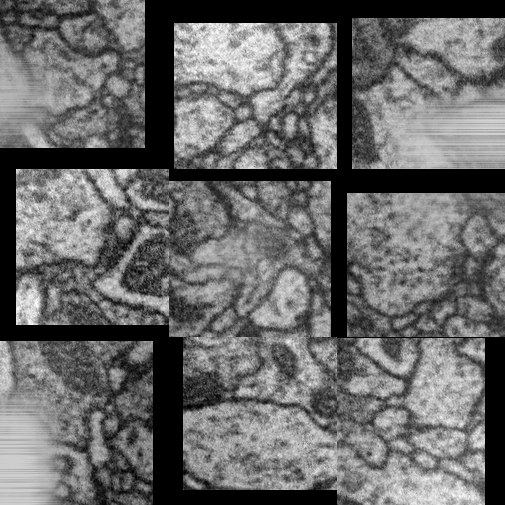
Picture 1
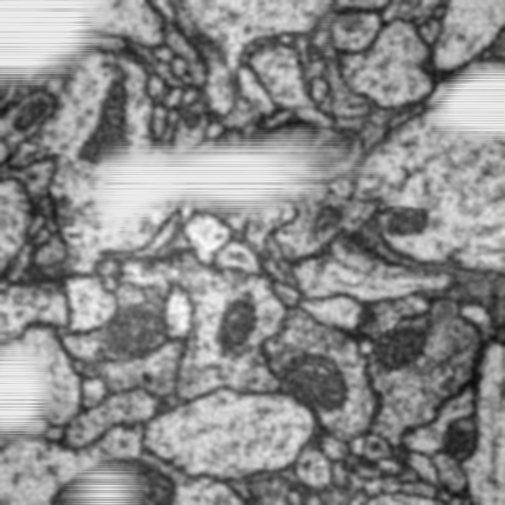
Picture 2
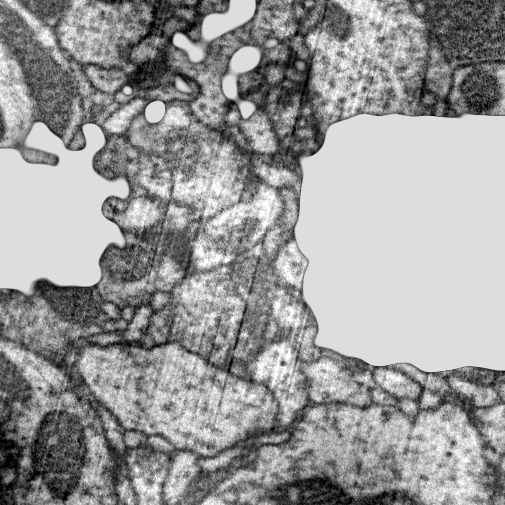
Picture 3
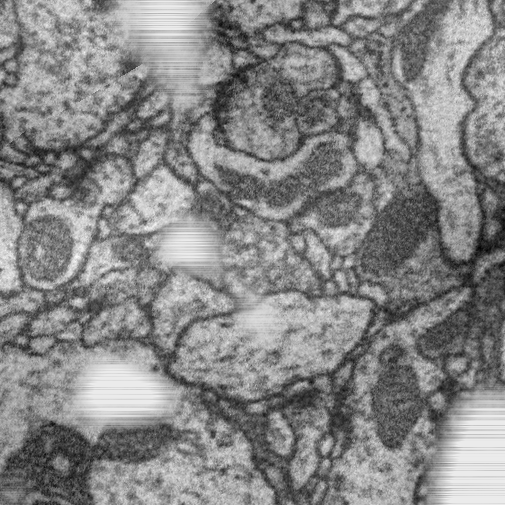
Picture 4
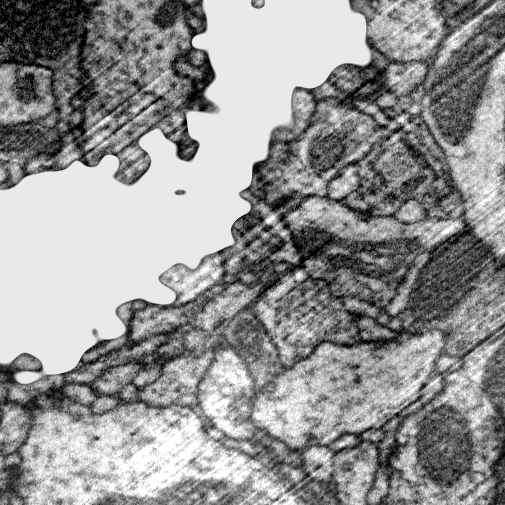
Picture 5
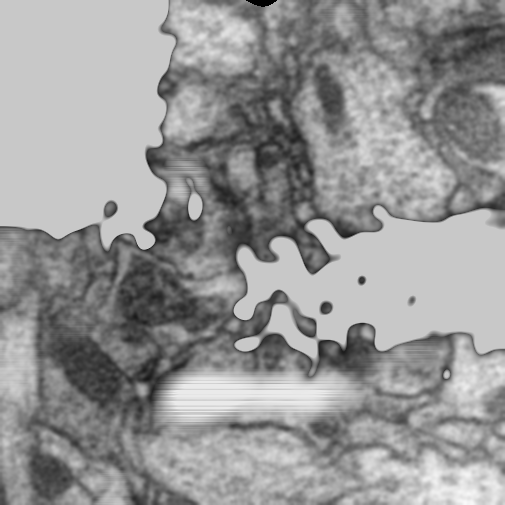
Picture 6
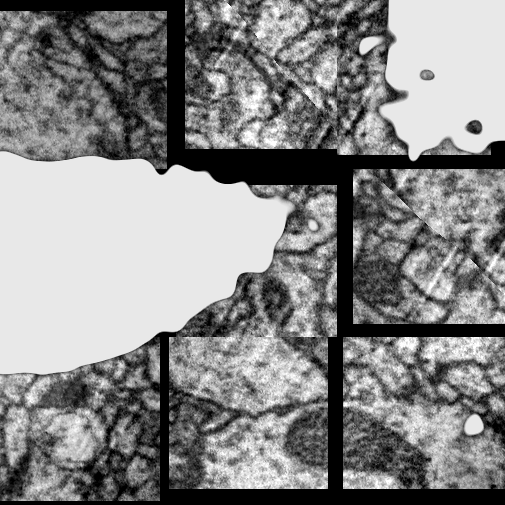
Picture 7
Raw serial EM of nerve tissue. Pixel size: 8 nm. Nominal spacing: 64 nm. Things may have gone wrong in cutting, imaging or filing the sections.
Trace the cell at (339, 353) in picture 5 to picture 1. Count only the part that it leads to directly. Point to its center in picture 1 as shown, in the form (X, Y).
(248, 446)

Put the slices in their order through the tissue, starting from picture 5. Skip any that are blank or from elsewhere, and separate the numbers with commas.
5, 3, 4, 6, 1, 7, 2

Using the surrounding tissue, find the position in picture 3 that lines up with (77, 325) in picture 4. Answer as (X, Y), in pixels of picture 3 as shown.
(381, 390)

